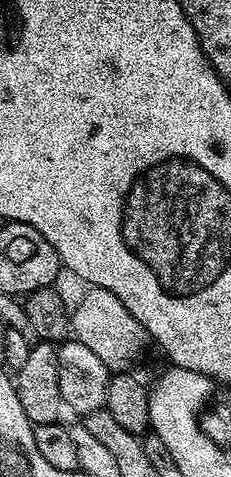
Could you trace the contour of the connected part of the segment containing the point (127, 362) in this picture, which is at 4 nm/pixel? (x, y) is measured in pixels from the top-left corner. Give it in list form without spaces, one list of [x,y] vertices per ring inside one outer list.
[[[91,286],[77,307],[73,308],[70,315],[70,327],[73,336],[80,342],[85,343],[98,359],[108,367],[109,372],[129,372],[144,355],[150,338],[142,323],[135,319],[130,311],[126,310],[125,304],[112,291],[105,288]]]

